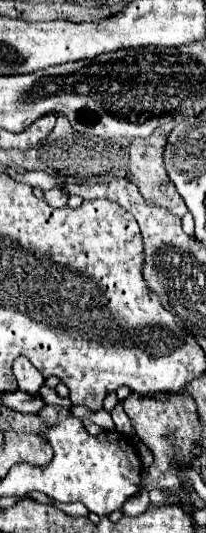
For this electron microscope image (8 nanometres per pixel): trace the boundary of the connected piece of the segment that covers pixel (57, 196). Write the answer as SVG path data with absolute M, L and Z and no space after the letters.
M60 188L46 190L46 192L44 192L44 198L46 198L46 202L48 202L52 208L62 208L62 206L66 206L66 202L68 202L68 196L66 196Z

